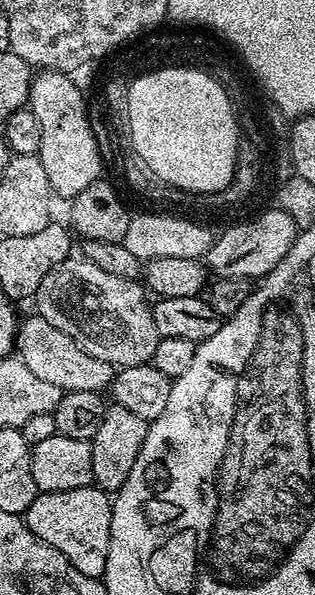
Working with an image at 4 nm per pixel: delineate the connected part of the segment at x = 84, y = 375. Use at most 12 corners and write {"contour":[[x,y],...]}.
{"contour":[[32,312],[20,361],[62,392],[104,392],[114,367]]}

